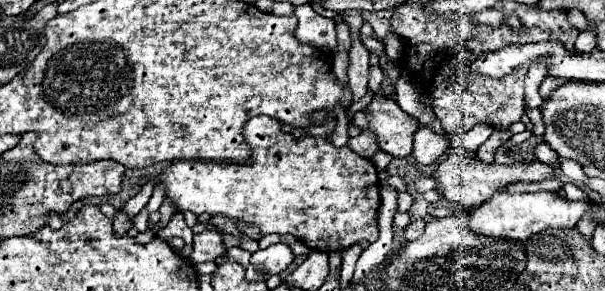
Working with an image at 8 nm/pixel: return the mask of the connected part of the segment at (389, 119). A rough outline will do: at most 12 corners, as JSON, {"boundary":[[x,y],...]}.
{"boundary":[[394,99],[366,109],[378,147],[392,157],[412,155],[420,123]]}

